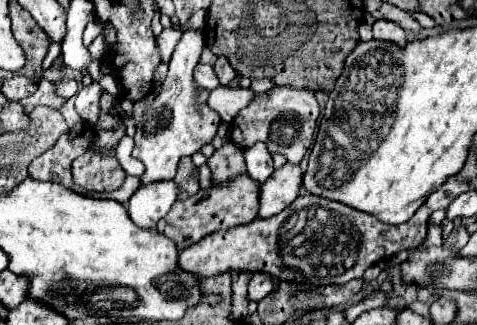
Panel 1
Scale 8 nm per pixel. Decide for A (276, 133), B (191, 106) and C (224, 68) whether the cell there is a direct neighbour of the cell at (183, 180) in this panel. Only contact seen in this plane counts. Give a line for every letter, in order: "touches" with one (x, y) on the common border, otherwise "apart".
A: apart
B: touches (178, 162)
C: apart

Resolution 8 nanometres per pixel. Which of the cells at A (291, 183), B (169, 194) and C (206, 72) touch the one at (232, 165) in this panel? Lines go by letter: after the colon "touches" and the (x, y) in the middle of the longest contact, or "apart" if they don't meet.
A: apart
B: apart
C: apart

